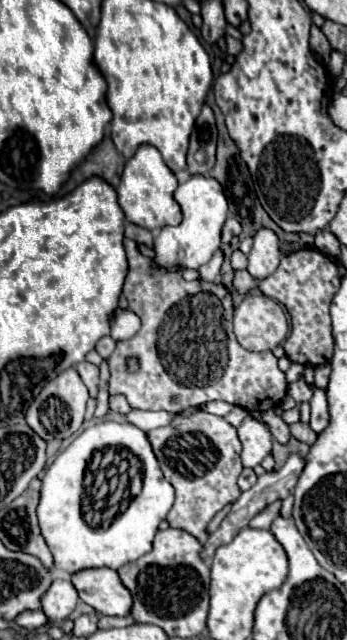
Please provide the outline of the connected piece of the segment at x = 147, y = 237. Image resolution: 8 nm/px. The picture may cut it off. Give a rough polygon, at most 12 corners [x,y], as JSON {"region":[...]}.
{"region":[[125,222],[125,236],[151,248],[151,230]]}

